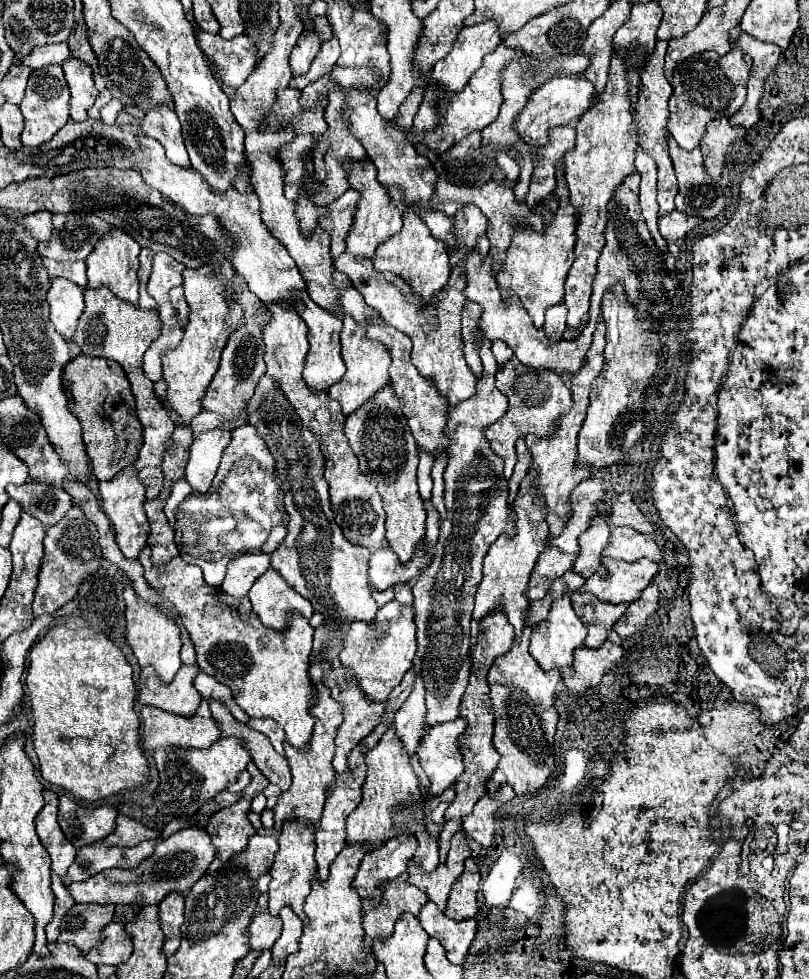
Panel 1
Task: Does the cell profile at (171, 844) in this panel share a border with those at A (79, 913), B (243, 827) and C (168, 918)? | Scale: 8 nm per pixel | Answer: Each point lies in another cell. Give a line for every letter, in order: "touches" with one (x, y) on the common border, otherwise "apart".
A: touches (96, 903)
B: touches (213, 848)
C: touches (169, 893)

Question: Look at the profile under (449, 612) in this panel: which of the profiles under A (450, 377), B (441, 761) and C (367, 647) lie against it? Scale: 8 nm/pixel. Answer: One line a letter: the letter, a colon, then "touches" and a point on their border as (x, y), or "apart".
A: touches (468, 398)
B: touches (444, 721)
C: touches (415, 632)

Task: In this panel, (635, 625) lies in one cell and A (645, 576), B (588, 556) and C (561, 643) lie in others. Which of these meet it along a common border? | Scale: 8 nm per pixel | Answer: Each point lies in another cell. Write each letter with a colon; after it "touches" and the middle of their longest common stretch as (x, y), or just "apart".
A: touches (641, 591)
B: apart
C: apart

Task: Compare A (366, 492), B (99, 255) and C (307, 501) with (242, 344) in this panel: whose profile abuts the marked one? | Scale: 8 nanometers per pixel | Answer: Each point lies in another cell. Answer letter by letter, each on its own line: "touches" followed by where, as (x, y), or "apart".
A: touches (264, 340)
B: apart
C: touches (256, 386)

